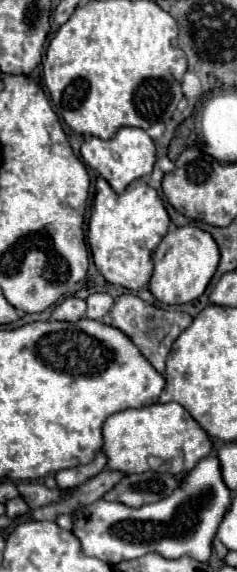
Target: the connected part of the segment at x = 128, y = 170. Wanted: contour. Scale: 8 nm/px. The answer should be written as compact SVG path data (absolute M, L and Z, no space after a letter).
M123 126L109 140L101 140L95 136L87 138L81 146L81 158L87 166L97 170L115 192L123 192L123 188L127 188L127 184L131 184L133 180L151 174L155 164L155 144L145 130Z

